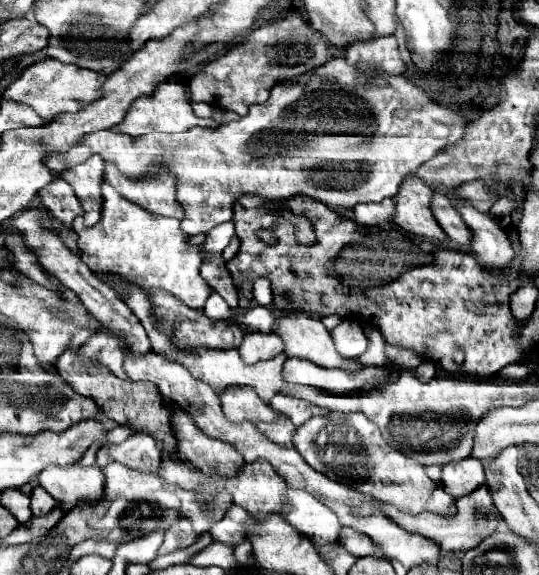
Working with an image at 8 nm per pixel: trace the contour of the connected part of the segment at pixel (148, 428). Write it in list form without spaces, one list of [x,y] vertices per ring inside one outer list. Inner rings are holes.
[[[77,348],[65,350],[65,354],[57,362],[57,370],[65,378],[65,382],[71,384],[71,388],[75,392],[79,392],[81,396],[93,398],[95,404],[105,412],[107,418],[111,418],[119,426],[129,426],[137,434],[155,436],[155,440],[159,440],[161,452],[167,458],[181,458],[179,450],[177,450],[175,430],[173,430],[173,424],[171,424],[173,410],[171,410],[171,404],[167,404],[171,400],[167,400],[165,396],[161,396],[161,392],[157,390],[155,384],[151,384],[151,382],[119,380],[107,368],[91,364],[91,362],[83,362],[79,358],[79,350]]]

